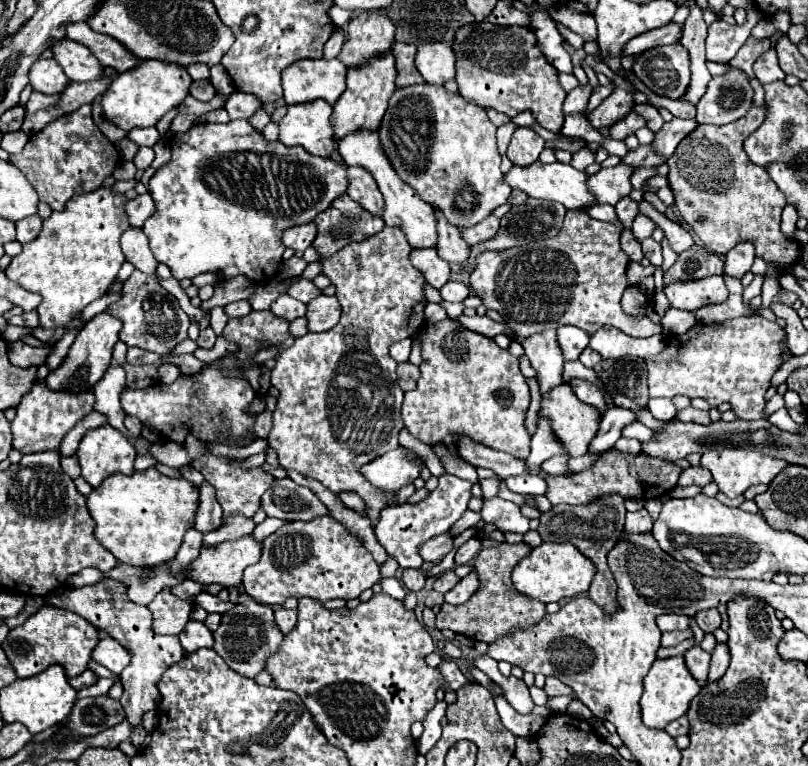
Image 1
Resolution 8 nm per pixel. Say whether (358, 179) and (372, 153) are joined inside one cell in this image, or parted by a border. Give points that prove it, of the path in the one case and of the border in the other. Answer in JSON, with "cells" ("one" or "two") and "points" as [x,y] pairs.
{"cells":"two","points":[[348,168],[360,167],[373,176],[385,200],[385,212],[382,217]]}

